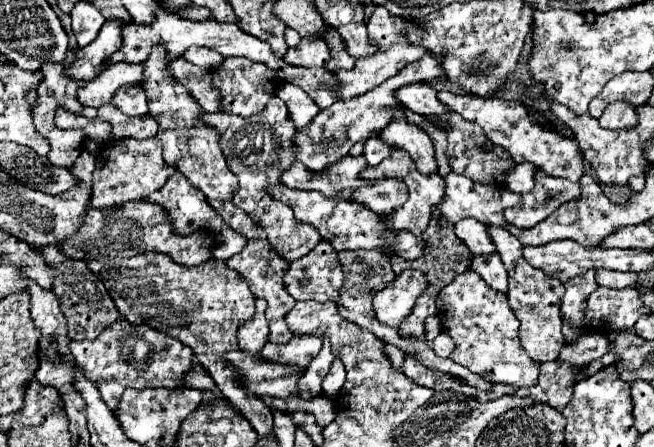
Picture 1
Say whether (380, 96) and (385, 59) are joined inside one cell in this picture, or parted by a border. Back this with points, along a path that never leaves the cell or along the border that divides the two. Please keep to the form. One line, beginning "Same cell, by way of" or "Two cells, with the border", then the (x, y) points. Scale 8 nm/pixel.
Two cells, with the border (353, 99), (353, 97), (364, 95), (367, 91), (378, 87), (387, 79), (396, 77), (401, 69), (413, 63)

